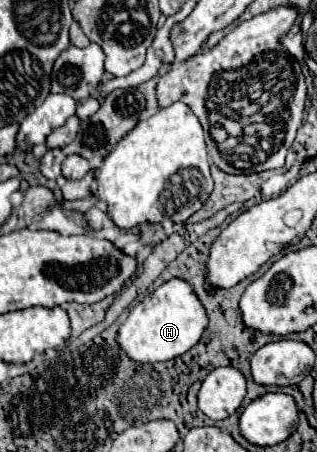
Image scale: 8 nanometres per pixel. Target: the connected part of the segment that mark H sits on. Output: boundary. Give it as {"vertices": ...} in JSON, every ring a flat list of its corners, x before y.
{"vertices":[[170,279,162,283,152,293,152,297,148,295,132,307,128,319,118,329,116,341,136,365,162,363,180,357,190,347,194,347,206,325,208,325,206,311,198,301,198,297,194,295,192,287,182,279]]}

